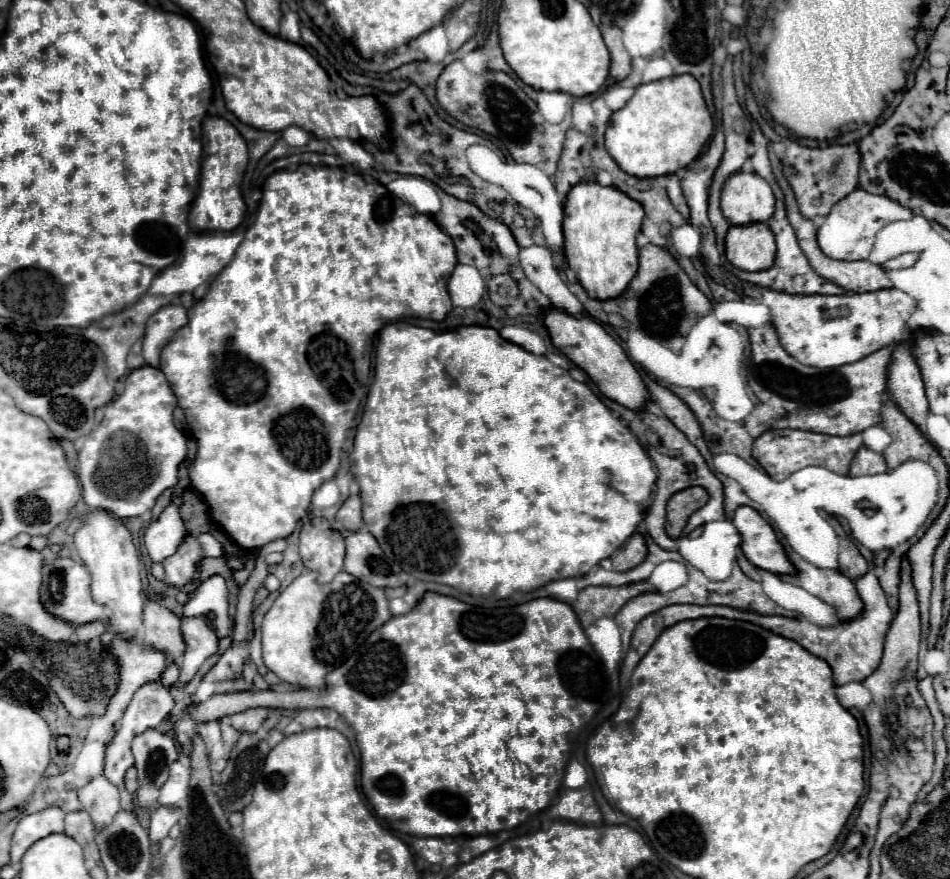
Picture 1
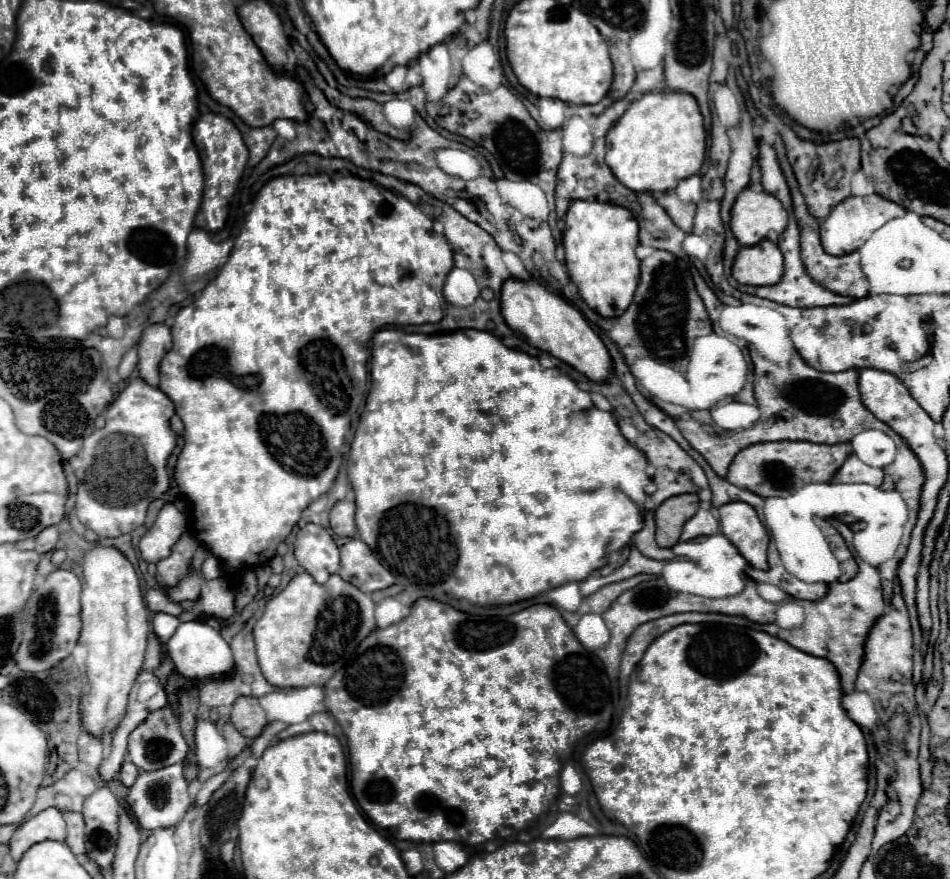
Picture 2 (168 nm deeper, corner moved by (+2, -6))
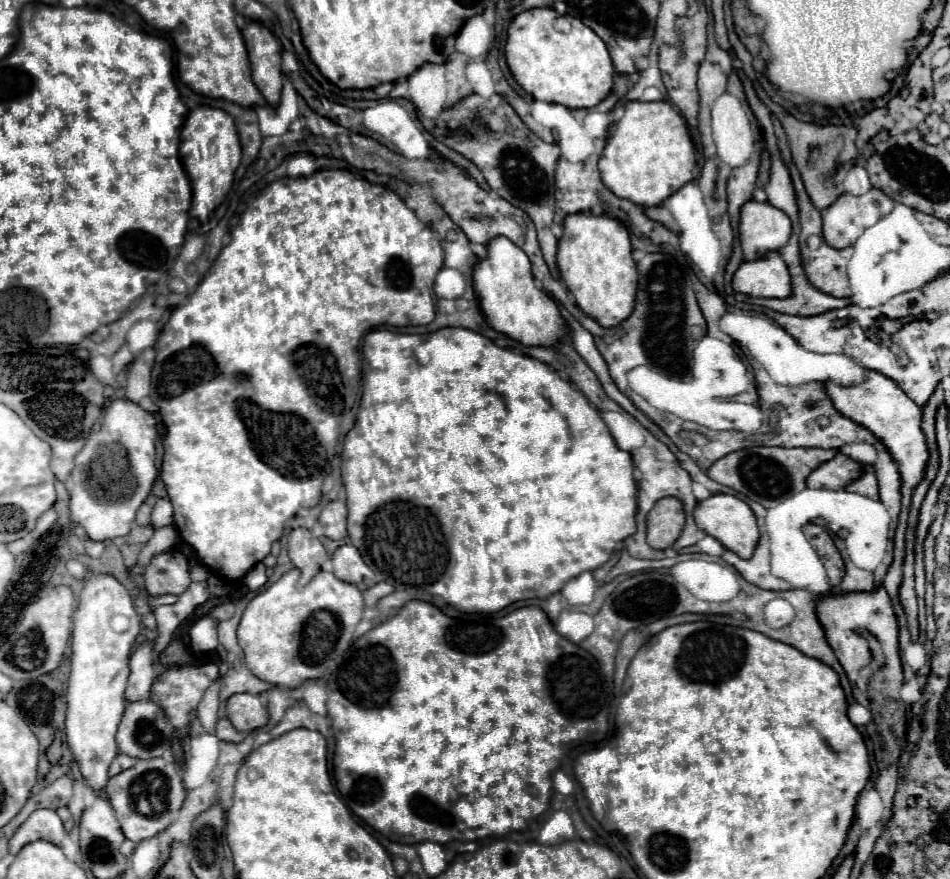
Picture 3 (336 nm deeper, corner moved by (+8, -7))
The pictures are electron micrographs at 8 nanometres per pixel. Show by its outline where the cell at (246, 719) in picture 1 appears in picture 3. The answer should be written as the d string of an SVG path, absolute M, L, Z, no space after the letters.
M233 694L227 700L227 718L233 722L237 730L251 732L267 724L269 712L267 712L267 706L259 700L259 696Z

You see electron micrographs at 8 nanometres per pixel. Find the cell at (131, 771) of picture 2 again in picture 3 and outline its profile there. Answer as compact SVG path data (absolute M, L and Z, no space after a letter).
M119 752L119 754L115 756L115 760L113 760L111 768L109 768L109 774L111 774L111 776L115 776L115 774L119 774L119 772L123 772L123 770L131 768L133 764L135 764L135 760L133 760L131 756L125 756L123 752Z

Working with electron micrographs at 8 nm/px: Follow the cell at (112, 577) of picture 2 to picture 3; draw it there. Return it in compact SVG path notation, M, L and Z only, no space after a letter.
M93 576L85 582L85 588L79 598L79 608L73 616L73 654L71 654L71 676L67 688L67 722L65 734L67 744L79 764L79 770L91 790L103 790L109 780L109 766L117 756L119 748L115 742L117 726L125 712L125 684L129 676L127 658L137 642L141 630L141 618L133 608L131 596L125 586L121 586L113 576Z

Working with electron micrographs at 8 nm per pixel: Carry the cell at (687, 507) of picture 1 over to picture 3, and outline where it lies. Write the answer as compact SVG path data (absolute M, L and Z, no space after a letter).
M661 498L647 514L647 544L655 550L673 546L685 524L683 506L677 498Z

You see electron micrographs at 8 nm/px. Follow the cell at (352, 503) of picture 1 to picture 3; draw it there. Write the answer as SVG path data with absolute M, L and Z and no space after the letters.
M333 500L327 502L319 514L319 524L325 530L325 536L331 540L345 540L347 538L347 508L343 500Z

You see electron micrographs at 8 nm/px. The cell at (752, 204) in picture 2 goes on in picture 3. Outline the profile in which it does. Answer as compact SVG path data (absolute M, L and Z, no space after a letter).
M747 202L741 208L739 240L745 260L759 260L767 252L781 250L791 236L791 220L769 202Z

